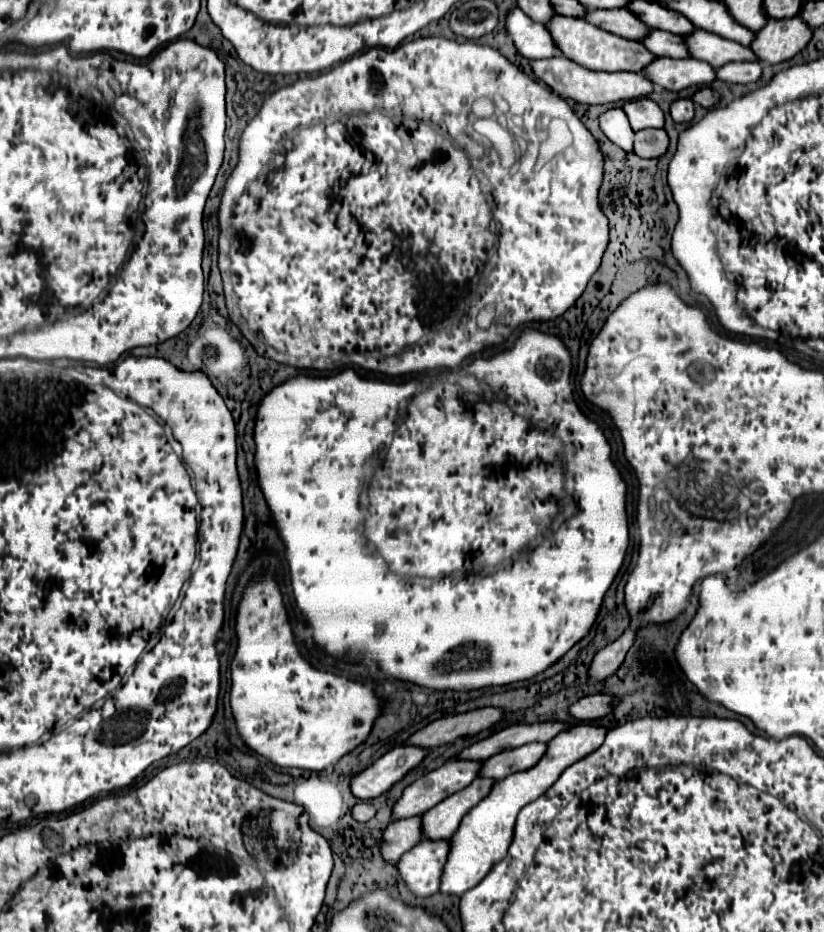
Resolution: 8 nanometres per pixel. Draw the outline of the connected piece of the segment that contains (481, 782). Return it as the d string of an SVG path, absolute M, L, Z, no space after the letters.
M476 778L464 790L448 796L422 814L422 836L428 840L450 840L464 814L474 808L492 788L492 780Z

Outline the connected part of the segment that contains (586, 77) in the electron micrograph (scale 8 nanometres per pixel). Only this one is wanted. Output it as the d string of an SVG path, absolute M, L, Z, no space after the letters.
M562 54L544 58L544 60L532 60L530 66L532 66L532 72L542 82L546 82L556 94L560 94L562 98L570 98L574 102L582 102L582 104L626 102L626 100L648 96L654 88L654 84L638 72L594 72L584 66L578 66L576 62L564 58Z

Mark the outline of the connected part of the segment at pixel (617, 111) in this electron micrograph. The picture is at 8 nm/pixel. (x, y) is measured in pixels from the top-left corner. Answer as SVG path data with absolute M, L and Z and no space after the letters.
M620 106L610 108L608 112L604 112L600 118L600 130L606 134L606 138L610 142L614 142L616 146L620 146L622 150L630 152L632 150L632 140L634 140L634 132L628 124L628 118L624 114L624 110Z

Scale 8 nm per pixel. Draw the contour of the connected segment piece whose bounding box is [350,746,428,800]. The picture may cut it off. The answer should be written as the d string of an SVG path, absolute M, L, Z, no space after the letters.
M396 746L366 770L358 772L350 780L350 790L360 800L370 800L384 794L392 784L404 778L408 770L418 766L428 750L414 746Z

